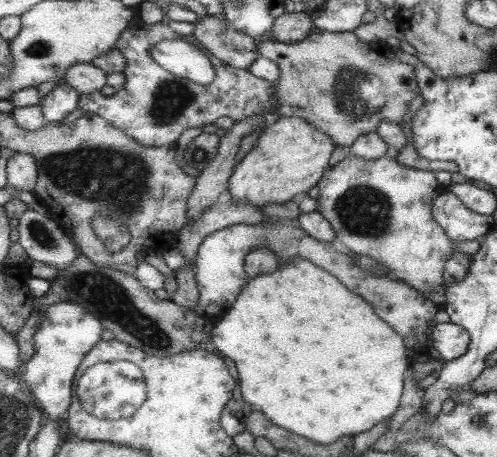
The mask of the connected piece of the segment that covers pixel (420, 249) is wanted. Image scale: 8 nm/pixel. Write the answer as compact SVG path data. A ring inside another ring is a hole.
M350 153L335 166L329 166L316 186L319 189L316 211L331 224L336 245L372 257L395 279L430 297L439 309L449 308L445 267L456 251L477 253L481 239L468 241L461 248L436 221L432 213L437 197L434 171L410 168L390 157L370 160Z

